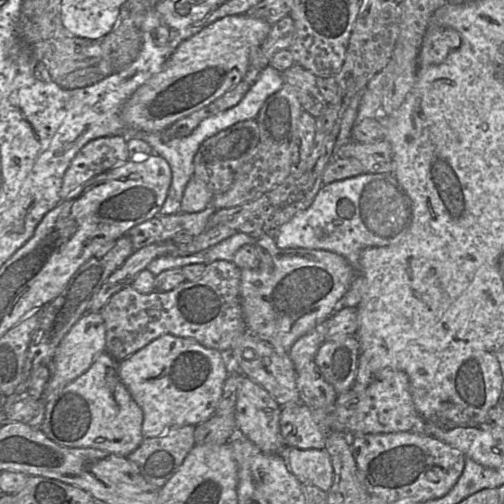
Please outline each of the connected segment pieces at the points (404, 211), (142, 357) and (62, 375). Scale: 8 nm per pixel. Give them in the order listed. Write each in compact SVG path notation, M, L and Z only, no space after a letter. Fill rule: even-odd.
M361 173L323 185L307 209L297 212L279 228L275 234L275 242L280 249L303 248L336 253L343 256L356 272L360 255L365 248L394 245L403 240L410 228L412 214L411 200L392 173ZM342 199L348 199L353 205L353 214L349 218L338 214L338 203Z
M164 334L119 362L117 372L132 398L142 409L143 436L154 438L170 428L184 425L197 426L208 420L215 413L221 398L223 384L228 375L228 365L226 366L219 350L207 348L192 338Z
M87 312L69 330L60 342L52 363L54 372L45 389L45 397L65 387L84 372L106 349L106 327L100 312Z

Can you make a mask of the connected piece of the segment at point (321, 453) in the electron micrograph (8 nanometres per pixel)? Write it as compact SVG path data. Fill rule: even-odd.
M286 448L286 462L290 471L303 485L313 485L326 493L334 481L334 470L325 449Z

